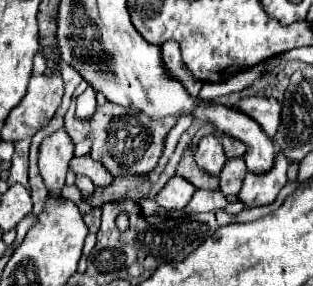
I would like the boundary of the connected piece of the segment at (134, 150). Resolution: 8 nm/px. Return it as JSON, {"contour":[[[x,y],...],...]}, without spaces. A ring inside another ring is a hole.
{"contour":[[[105,103],[103,107],[97,107],[97,111],[91,119],[91,137],[93,137],[91,157],[101,161],[111,171],[113,177],[149,173],[155,169],[155,165],[161,157],[161,151],[163,151],[163,139],[175,123],[177,123],[177,119],[173,119],[173,117],[153,121],[139,111],[123,109],[115,103]]]}

